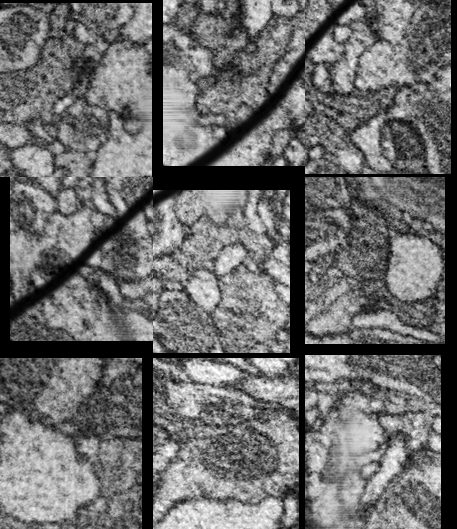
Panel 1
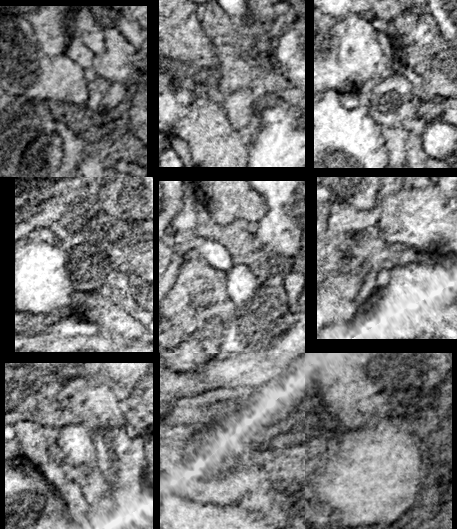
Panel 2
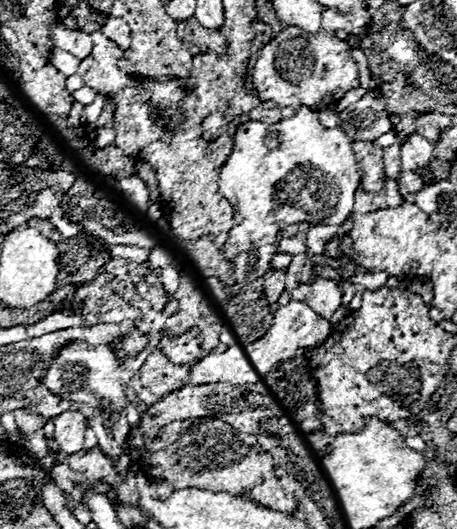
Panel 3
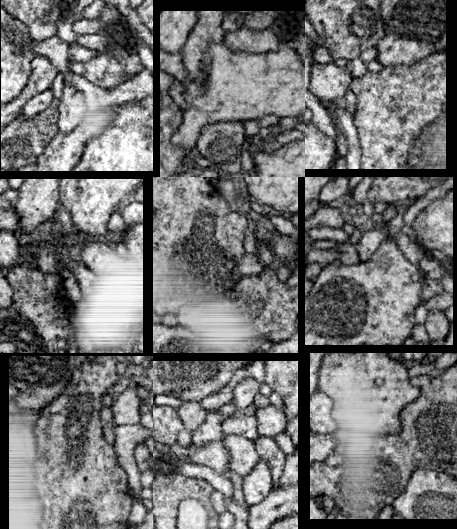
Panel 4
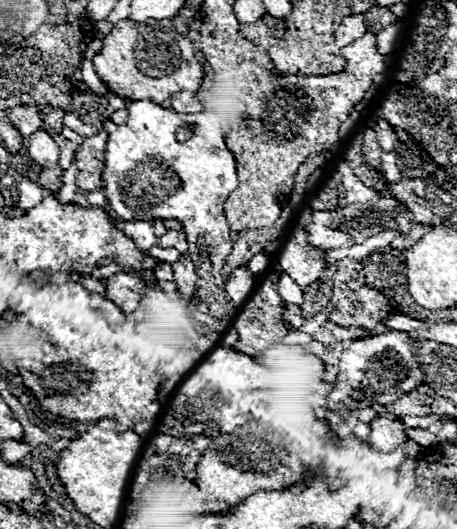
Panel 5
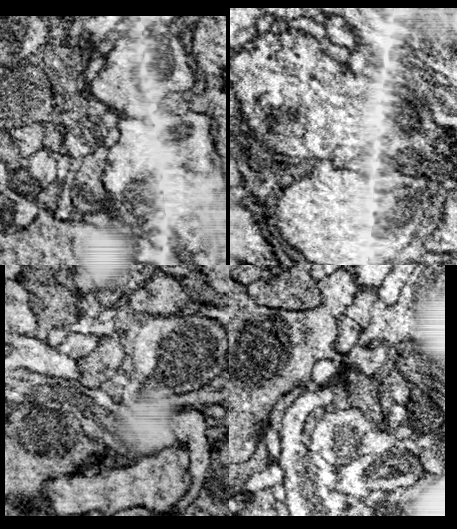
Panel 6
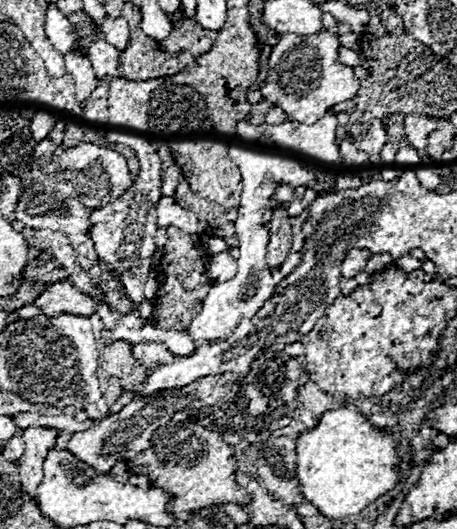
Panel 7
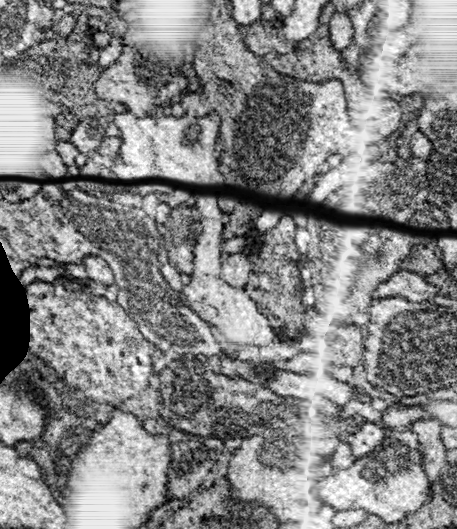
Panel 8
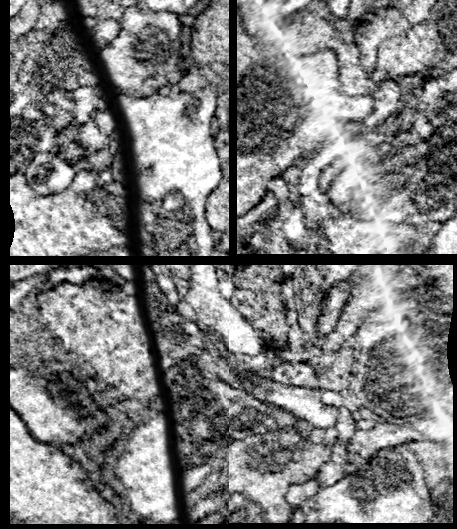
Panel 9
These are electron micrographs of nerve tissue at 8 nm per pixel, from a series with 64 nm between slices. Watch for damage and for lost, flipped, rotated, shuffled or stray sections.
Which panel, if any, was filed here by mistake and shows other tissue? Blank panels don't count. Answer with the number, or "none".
4

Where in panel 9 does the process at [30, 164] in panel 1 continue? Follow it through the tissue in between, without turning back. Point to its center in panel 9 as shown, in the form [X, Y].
[92, 136]

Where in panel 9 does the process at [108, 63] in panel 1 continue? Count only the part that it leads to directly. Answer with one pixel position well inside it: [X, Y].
[150, 47]

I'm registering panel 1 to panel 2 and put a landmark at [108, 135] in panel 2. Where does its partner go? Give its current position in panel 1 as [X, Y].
[333, 121]

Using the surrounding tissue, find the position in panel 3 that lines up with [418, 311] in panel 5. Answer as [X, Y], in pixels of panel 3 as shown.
[35, 309]

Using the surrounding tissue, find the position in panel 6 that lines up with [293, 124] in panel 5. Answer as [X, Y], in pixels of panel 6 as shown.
[267, 362]

